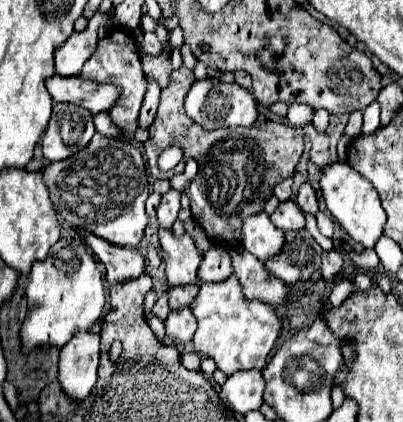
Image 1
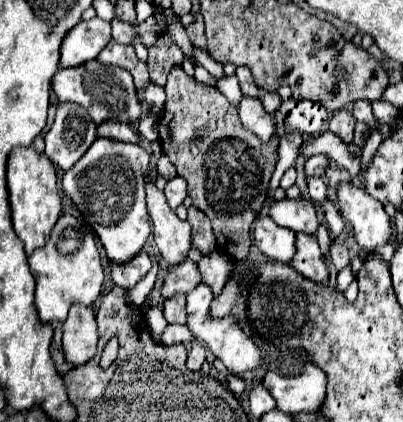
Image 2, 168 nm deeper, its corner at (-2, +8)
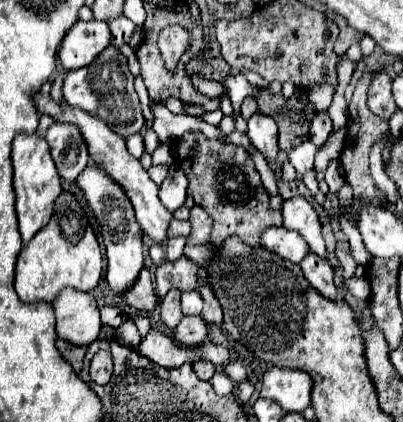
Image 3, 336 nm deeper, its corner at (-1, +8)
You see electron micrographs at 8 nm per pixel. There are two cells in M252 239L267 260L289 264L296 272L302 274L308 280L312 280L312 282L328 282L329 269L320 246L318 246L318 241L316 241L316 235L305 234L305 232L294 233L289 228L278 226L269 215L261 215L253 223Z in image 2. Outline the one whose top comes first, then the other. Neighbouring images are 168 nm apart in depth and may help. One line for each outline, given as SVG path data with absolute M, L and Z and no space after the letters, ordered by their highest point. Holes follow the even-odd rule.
M261 215L254 221L252 239L267 260L289 264L296 252L294 231L278 226L269 215Z
M297 232L295 236L296 252L289 265L312 282L326 283L329 278L329 269L316 240L316 235Z

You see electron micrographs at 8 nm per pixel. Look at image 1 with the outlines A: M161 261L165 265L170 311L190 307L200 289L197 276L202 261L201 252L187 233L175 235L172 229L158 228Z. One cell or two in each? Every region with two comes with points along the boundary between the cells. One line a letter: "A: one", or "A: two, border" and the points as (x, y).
A: two, border (199, 284), (186, 283), (168, 286)

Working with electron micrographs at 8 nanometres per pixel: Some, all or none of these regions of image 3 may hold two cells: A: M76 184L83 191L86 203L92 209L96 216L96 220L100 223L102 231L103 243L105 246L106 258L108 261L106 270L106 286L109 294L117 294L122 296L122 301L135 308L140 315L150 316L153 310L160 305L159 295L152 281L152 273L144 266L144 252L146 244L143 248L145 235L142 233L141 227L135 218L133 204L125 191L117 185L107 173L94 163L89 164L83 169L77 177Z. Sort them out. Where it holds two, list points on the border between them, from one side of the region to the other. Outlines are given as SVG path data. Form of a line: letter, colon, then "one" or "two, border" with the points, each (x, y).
A: two, border (144, 266), (138, 273), (134, 284), (121, 295)

